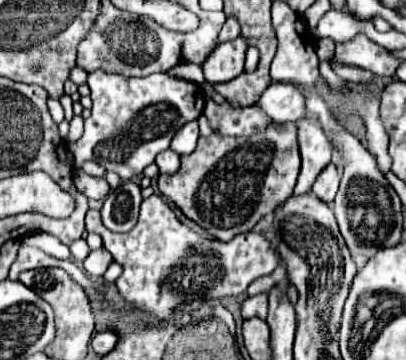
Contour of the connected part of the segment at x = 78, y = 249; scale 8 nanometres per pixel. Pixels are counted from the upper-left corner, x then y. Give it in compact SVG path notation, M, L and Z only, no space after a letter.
M78 239L78 241L74 241L74 245L70 247L70 251L72 251L72 255L74 255L76 261L84 261L88 257L88 253L90 253L90 247L86 245L84 239Z

